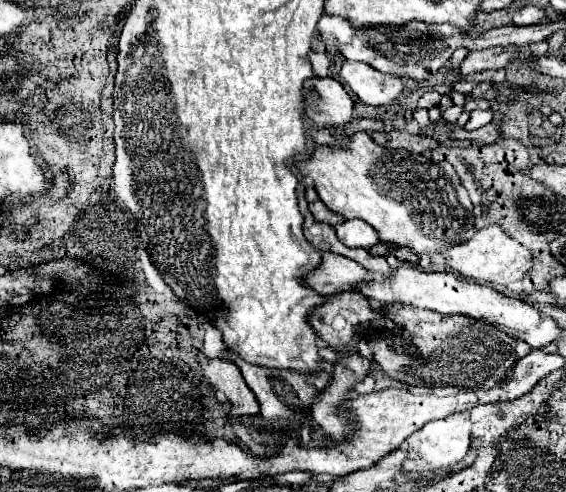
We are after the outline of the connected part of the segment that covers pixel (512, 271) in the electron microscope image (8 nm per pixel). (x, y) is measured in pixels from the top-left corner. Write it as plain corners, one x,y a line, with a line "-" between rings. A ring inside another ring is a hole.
492,224
492,226
478,230
470,240
466,240
464,244
446,248
442,254
446,258
446,264
452,270
460,272
462,276
470,276
470,278
484,280
484,282
494,282
500,286
522,280
532,270
530,250
526,246
522,246
520,242
516,242
512,236
508,236
502,230
502,226
498,226
498,224

